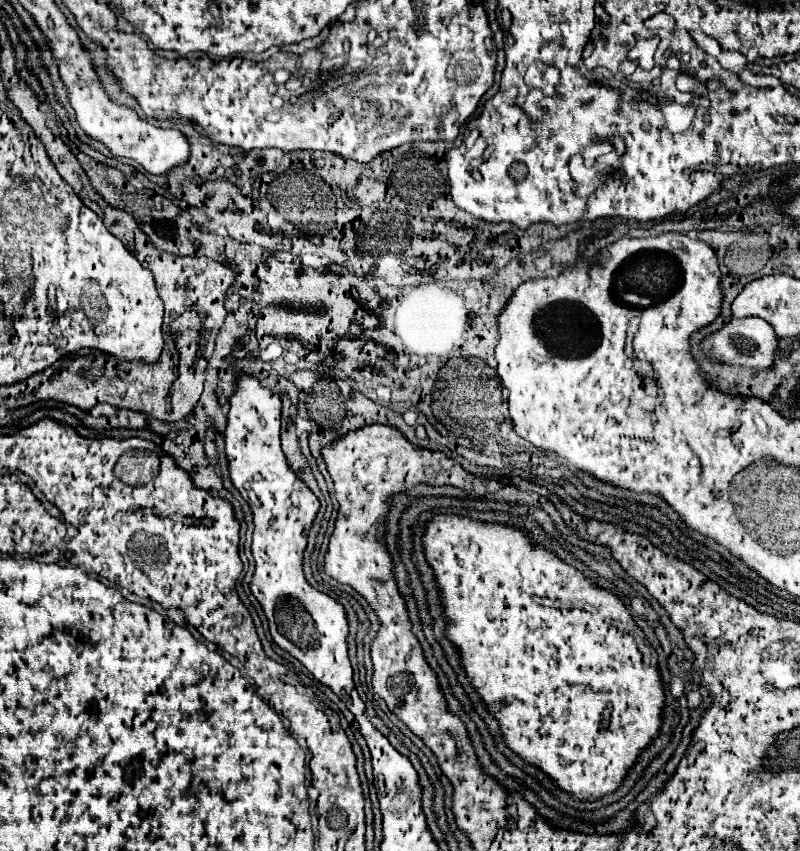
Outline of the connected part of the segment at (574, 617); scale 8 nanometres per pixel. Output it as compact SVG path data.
M440 514L426 525L423 542L425 542L427 562L431 564L437 584L443 592L443 606L449 610L449 612L445 612L449 618L447 636L461 650L461 658L463 658L467 676L469 676L471 684L477 688L477 692L481 694L481 698L485 700L487 708L497 716L507 746L511 750L515 750L519 756L523 756L527 762L539 766L543 772L547 772L559 784L559 788L573 792L577 798L597 798L597 796L613 792L621 784L621 780L627 774L627 770L631 768L631 764L639 758L641 750L655 738L659 724L661 724L659 714L663 708L663 688L661 688L661 680L657 674L657 654L651 648L645 635L641 634L639 628L633 624L623 602L615 594L609 594L607 590L591 584L581 572L567 566L551 552L547 552L543 548L533 548L525 532L509 528L509 526L481 524L471 518Z

